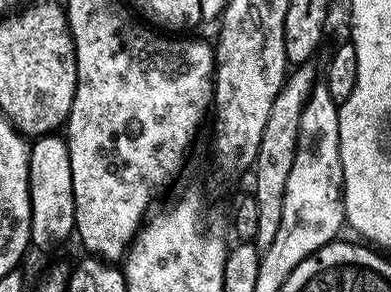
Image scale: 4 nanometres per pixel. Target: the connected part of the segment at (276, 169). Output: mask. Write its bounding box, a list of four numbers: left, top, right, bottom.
[253,62,317,252]

